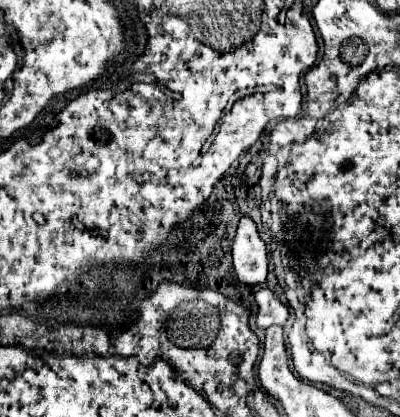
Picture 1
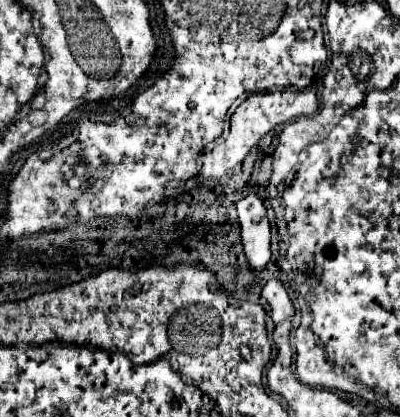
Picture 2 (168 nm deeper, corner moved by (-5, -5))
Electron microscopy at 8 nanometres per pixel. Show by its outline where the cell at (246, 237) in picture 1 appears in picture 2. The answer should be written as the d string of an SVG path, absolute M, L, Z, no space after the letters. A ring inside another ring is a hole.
M248 195L236 203L238 223L242 229L242 245L250 269L262 271L270 261L270 223L266 209L256 195Z

